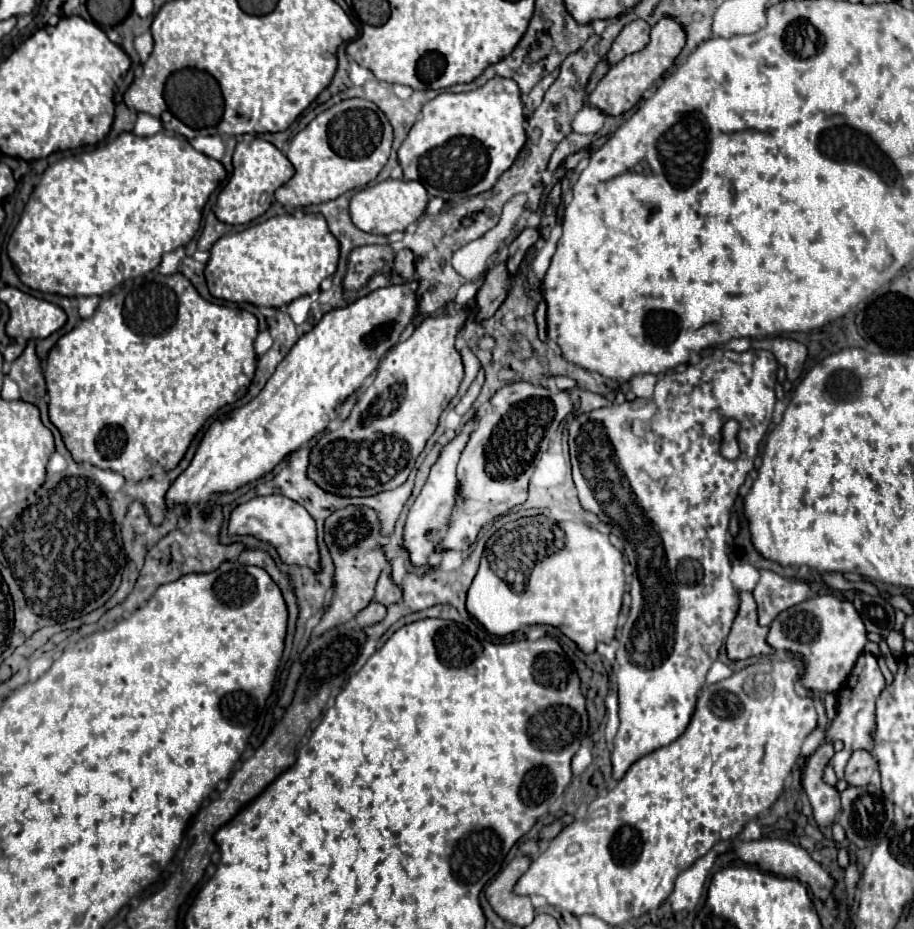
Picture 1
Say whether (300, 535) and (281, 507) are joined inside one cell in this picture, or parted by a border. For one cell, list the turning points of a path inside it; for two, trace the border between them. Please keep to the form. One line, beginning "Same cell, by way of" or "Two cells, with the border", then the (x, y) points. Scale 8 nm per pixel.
Same cell, by way of (288, 524)

